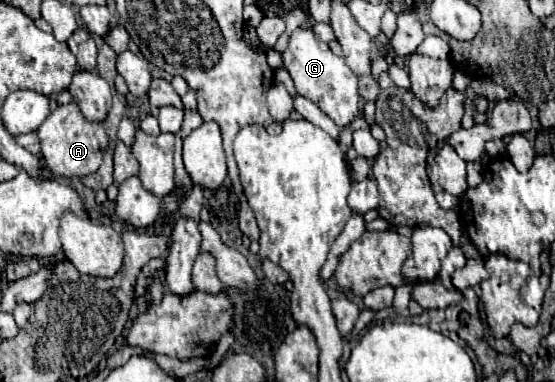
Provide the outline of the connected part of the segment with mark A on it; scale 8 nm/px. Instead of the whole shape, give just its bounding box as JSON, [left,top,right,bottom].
[38,103,108,177]

